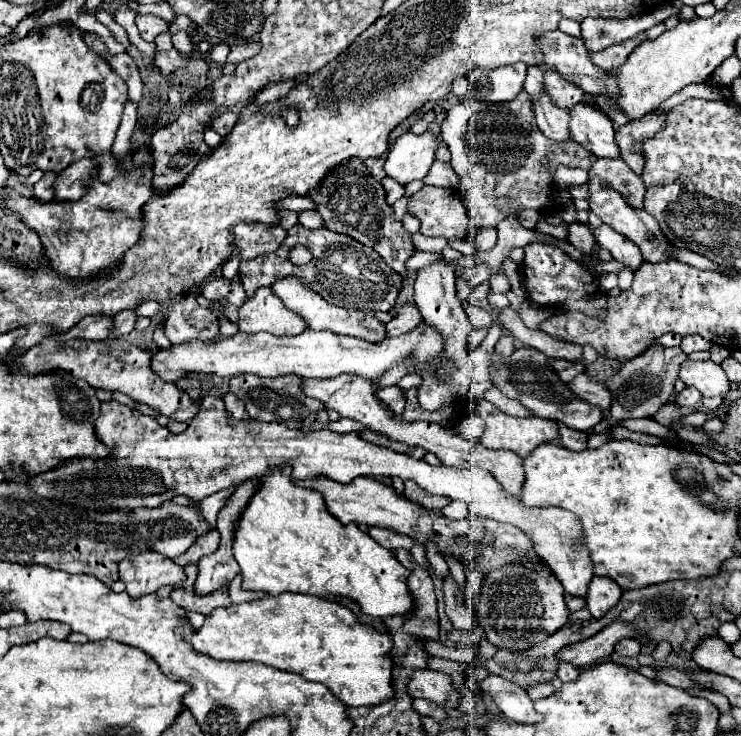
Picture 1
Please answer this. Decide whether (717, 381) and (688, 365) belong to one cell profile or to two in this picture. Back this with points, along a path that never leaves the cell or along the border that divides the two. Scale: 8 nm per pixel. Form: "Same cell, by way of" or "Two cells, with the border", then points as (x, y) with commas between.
Same cell, by way of (703, 375)

